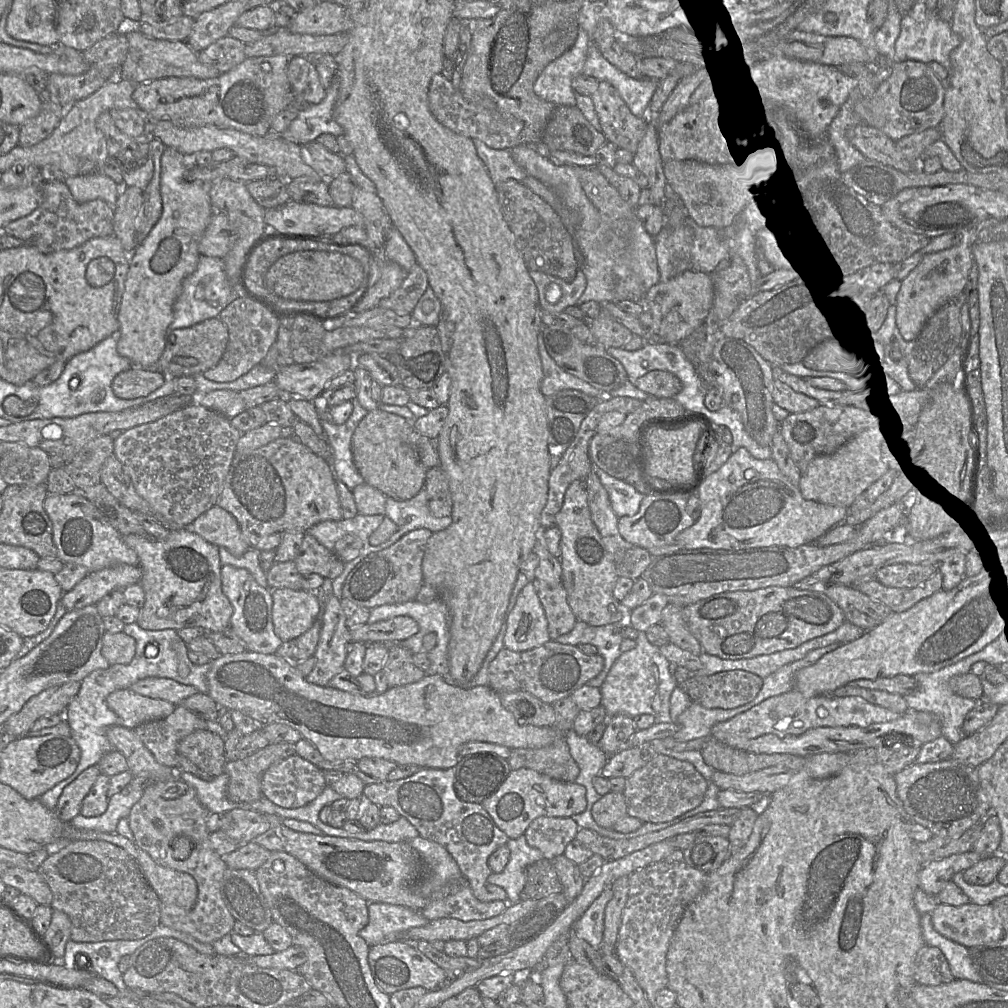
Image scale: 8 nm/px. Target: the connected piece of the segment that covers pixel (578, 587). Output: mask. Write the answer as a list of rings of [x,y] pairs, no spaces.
[[[576,480],[567,488],[554,525],[561,531],[562,583],[567,591],[568,604],[577,621],[591,626],[625,624],[627,611],[613,593],[619,575],[612,555],[592,521],[584,481]]]

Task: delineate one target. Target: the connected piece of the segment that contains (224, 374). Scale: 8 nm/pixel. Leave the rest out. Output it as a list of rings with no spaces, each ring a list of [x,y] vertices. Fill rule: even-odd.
[[[243,296],[228,304],[218,318],[227,327],[228,343],[217,365],[202,374],[214,382],[231,382],[261,363],[276,340],[279,319],[263,305]]]

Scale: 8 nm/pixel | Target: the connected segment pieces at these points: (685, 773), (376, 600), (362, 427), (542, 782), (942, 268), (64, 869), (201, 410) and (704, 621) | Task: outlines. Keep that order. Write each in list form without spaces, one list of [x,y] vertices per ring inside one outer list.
[[[658,753],[626,778],[623,795],[628,816],[644,823],[661,823],[696,808],[703,801],[706,791],[707,780],[693,764]]]
[[[425,528],[415,529],[402,536],[390,547],[369,554],[346,578],[342,596],[368,609],[415,600],[424,584],[422,562],[432,533]]]
[[[376,409],[368,411],[353,432],[351,452],[355,467],[364,483],[380,490],[386,497],[408,500],[424,487],[428,469],[409,445],[409,434],[413,430],[413,423],[405,418]]]
[[[530,768],[511,770],[499,789],[486,798],[481,806],[496,826],[509,839],[522,836],[530,823],[540,817],[572,817],[585,811],[586,790],[575,782],[560,782]]]
[[[978,231],[966,232],[961,243],[949,249],[923,256],[920,263],[904,278],[896,297],[896,322],[903,337],[915,341],[929,317],[944,303],[961,293],[973,265],[973,247]]]
[[[76,840],[71,841],[60,851],[48,855],[39,866],[37,872],[50,887],[53,895],[51,908],[66,913],[71,921],[71,938],[75,942],[100,942],[107,940],[138,940],[149,935],[159,924],[161,919],[161,901],[155,890],[145,879],[137,861],[129,853],[112,843],[102,840]]]
[[[193,402],[154,422],[135,426],[123,431],[114,441],[114,455],[121,462],[126,474],[129,475],[137,494],[145,499],[157,514],[163,517],[165,521],[175,528],[190,528],[190,525],[197,517],[216,505],[217,499],[223,488],[225,477],[235,456],[237,443],[242,434],[243,433],[241,431],[232,426],[230,419],[227,419],[225,416]]]
[[[779,586],[715,594],[684,607],[683,611],[688,629],[701,644],[703,652],[725,660],[750,659],[794,649],[809,640],[835,631],[845,621],[843,611],[826,595]]]

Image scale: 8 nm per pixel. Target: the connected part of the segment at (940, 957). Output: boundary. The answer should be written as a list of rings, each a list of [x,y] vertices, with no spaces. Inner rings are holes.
[[[926,944],[917,954],[914,978],[917,984],[927,986],[937,986],[954,980],[942,951]]]

